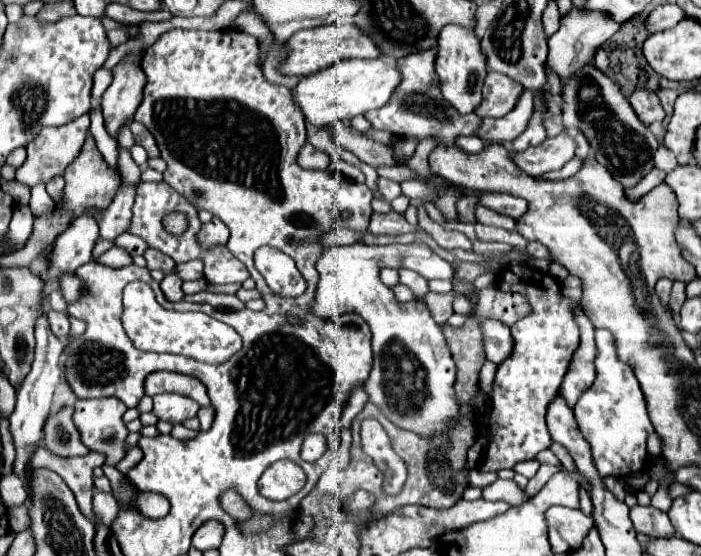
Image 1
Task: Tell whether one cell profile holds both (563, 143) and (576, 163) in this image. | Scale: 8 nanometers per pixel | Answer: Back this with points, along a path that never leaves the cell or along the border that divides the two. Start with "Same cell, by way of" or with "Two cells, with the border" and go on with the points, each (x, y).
Two cells, with the border (541, 178), (544, 174), (561, 170), (568, 162), (570, 162), (570, 160), (572, 160), (572, 158), (575, 157)

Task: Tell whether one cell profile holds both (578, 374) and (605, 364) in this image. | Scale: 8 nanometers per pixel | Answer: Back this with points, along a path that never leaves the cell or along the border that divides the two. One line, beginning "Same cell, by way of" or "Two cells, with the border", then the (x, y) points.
Two cells, with the border (573, 409), (579, 397), (592, 386), (593, 381), (596, 379), (593, 363), (593, 359), (596, 357), (596, 330)

